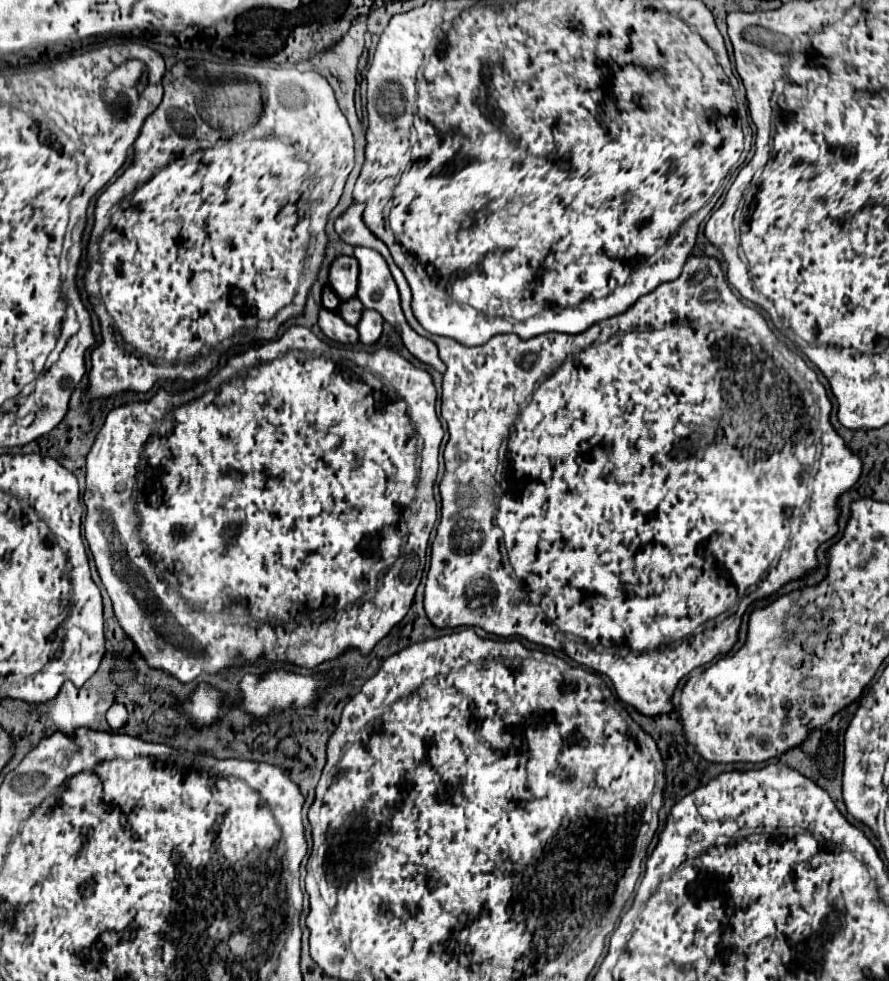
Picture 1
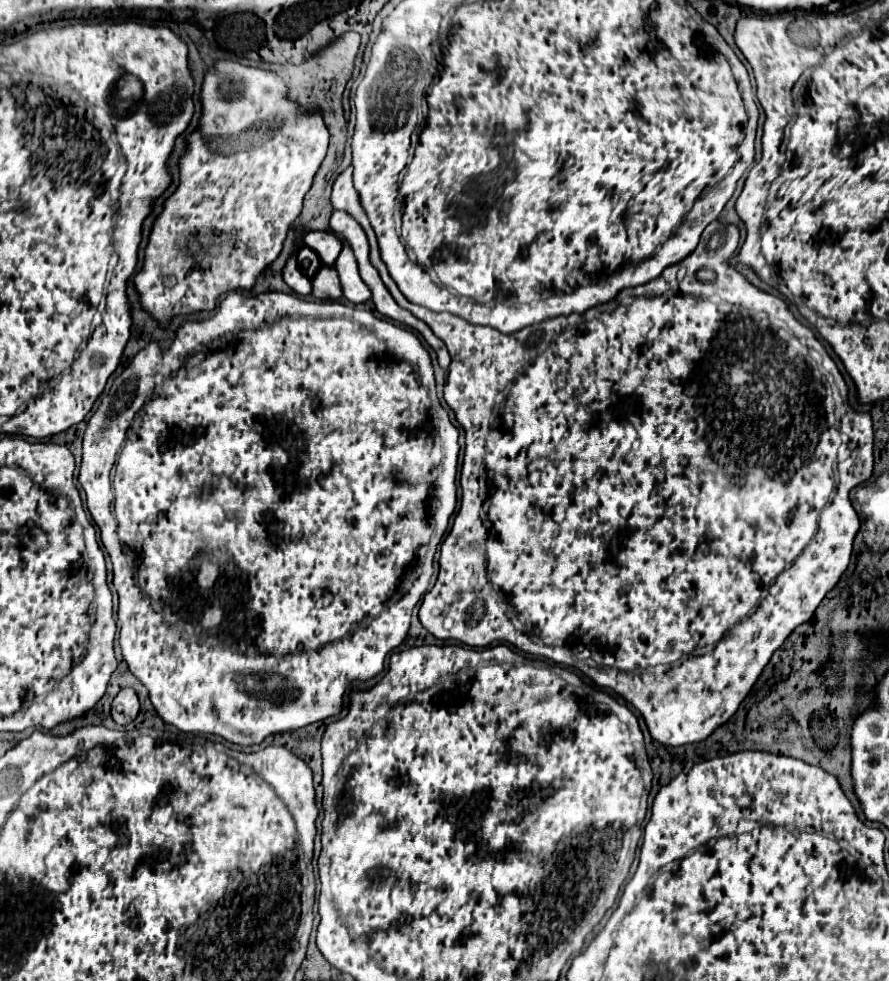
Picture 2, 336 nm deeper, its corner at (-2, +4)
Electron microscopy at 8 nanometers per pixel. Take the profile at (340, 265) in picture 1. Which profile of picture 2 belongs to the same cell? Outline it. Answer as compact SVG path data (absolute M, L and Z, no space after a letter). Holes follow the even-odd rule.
M318 230L308 232L304 236L304 244L320 256L324 266L334 266L342 248L340 238L336 238L332 232L318 232Z

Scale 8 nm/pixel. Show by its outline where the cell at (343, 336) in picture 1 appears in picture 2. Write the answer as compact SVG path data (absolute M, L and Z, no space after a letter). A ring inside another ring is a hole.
M292 256L284 268L284 280L286 284L300 296L310 296L312 294L312 282L298 270L296 258Z

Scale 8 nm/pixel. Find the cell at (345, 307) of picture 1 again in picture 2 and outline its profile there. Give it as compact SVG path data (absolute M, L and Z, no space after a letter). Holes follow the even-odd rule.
M322 266L312 278L312 296L318 300L340 300L342 294L344 292L340 286L338 272L334 268Z

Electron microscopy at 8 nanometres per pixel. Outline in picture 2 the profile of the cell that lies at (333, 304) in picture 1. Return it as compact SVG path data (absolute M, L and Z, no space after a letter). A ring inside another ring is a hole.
M308 246L300 248L300 252L298 252L296 260L298 260L300 272L304 272L308 278L314 278L314 276L316 276L316 272L320 270L320 266L322 266L320 258L318 258L312 250L308 250Z

